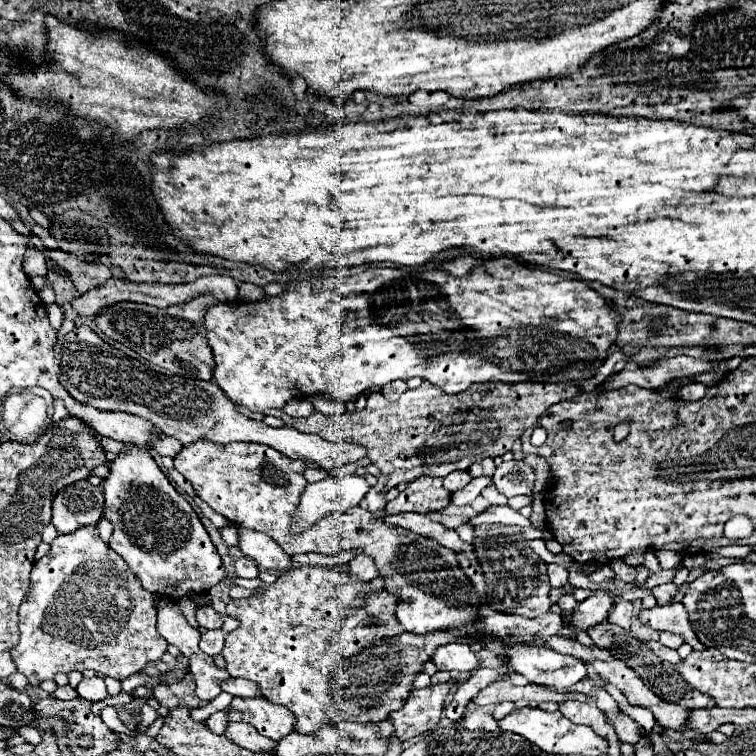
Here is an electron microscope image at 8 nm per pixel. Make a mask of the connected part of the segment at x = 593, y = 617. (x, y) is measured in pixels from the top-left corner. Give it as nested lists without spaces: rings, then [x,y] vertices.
[[[593,591],[593,597],[579,603],[571,613],[571,625],[575,627],[575,633],[589,631],[597,623],[603,623],[611,605],[613,597],[607,591]]]

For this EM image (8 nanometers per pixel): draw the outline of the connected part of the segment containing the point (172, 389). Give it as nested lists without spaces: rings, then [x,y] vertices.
[[[89,329],[89,357],[85,357],[81,349],[79,355],[75,351],[77,347],[73,351],[65,347],[65,355],[61,355],[57,371],[59,383],[67,389],[67,393],[73,395],[75,401],[91,405],[99,411],[125,411],[131,415],[139,415],[151,421],[155,427],[159,427],[163,435],[175,437],[183,445],[199,439],[223,445],[233,441],[263,443],[287,455],[289,459],[301,459],[305,463],[313,461],[325,471],[333,471],[347,463],[355,463],[367,455],[367,449],[355,443],[329,443],[319,435],[307,435],[295,431],[293,427],[273,429],[267,427],[263,421],[247,419],[245,415],[235,411],[233,401],[219,389],[217,383],[185,379],[177,375],[161,375],[149,369],[145,363],[105,343],[91,329]]]

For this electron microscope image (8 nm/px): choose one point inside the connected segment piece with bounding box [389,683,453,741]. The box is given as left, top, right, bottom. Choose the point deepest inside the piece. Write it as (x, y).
(420, 714)

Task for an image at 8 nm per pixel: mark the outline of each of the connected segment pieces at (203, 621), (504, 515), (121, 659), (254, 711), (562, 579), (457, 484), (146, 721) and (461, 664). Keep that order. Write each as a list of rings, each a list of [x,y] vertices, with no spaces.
[[[199,607],[197,621],[203,629],[221,629],[223,627],[223,619],[215,613],[213,607]]]
[[[491,507],[487,513],[479,513],[477,517],[469,519],[468,522],[473,527],[477,527],[481,523],[519,525],[521,527],[529,526],[535,528],[531,525],[528,518],[521,515],[521,513],[517,513],[517,511],[513,511],[513,509],[509,509],[509,507]]]
[[[83,527],[67,535],[57,535],[49,553],[33,565],[31,587],[19,609],[21,639],[17,647],[11,649],[13,661],[19,673],[29,679],[29,685],[53,679],[55,673],[85,669],[123,681],[129,675],[143,671],[149,661],[159,661],[167,651],[167,641],[155,629],[153,599],[155,597],[141,587],[127,563],[99,537],[97,527]]]
[[[235,697],[227,707],[227,719],[251,723],[261,735],[273,741],[289,735],[295,725],[295,717],[291,715],[291,711],[267,701],[265,697],[255,699]]]
[[[547,564],[547,573],[549,573],[549,581],[553,587],[563,587],[567,583],[567,569],[559,567],[559,565]]]
[[[455,471],[455,473],[449,473],[445,479],[443,479],[443,485],[447,491],[455,493],[459,489],[463,489],[467,483],[471,481],[471,475],[467,471]]]
[[[145,703],[141,708],[141,721],[137,725],[137,732],[143,733],[155,721],[157,712],[150,705]]]
[[[449,643],[443,645],[435,651],[433,663],[437,665],[439,671],[459,671],[459,673],[469,673],[479,669],[477,655],[471,651],[467,643]]]

